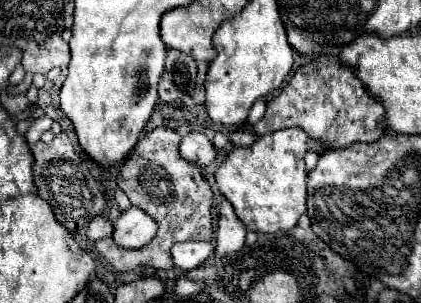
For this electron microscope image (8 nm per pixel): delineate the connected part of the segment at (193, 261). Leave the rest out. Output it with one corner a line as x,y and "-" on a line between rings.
183,241
183,243
175,243
171,253
175,267
183,271
191,271
215,253
215,245
211,241

